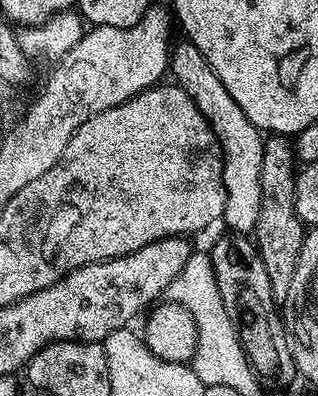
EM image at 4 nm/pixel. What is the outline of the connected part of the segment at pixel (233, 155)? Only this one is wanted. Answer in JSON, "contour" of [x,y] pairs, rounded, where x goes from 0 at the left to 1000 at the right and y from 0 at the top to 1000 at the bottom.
{"contour":[[[557,109],[535,131],[538,199],[623,268],[623,278],[648,298],[648,308],[673,328],[686,348],[686,369],[704,391],[704,477],[711,510],[698,566],[730,591],[792,591],[811,561],[811,510],[824,510],[824,389],[830,386],[833,336],[818,331],[786,298],[774,298],[761,268],[723,247],[711,217],[686,207],[686,187],[660,177],[660,157],[635,146],[635,136],[607,111]]]}

